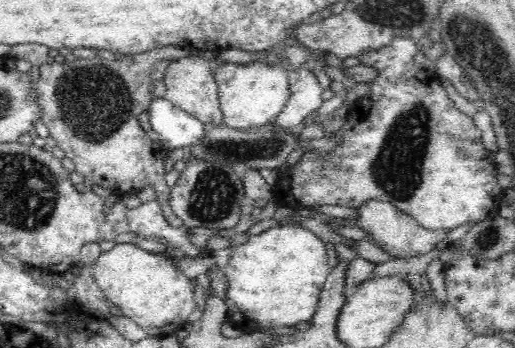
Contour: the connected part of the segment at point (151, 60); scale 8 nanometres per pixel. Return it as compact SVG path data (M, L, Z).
M163 46L147 52L118 56L115 60L97 58L94 62L91 59L74 58L62 65L50 60L39 67L39 79L35 85L38 103L43 109L43 124L59 148L64 150L66 157L73 161L76 172L91 180L93 185L111 189L119 197L139 192L145 186L155 186L155 190L159 190L159 202L163 204L162 211L171 226L181 226L184 222L175 214L169 202L172 187L165 184L164 154L159 150L158 143L141 128L139 114L147 111L156 98L151 92L150 74L153 65L159 61L176 61L189 55L189 49Z

